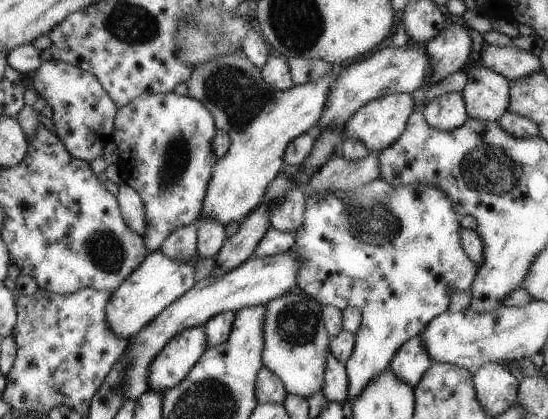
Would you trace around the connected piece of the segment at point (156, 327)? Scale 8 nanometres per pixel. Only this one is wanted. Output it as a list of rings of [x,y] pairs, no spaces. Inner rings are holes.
[[[288,250],[280,254],[264,257],[248,257],[240,266],[224,272],[222,276],[204,277],[196,281],[182,296],[173,300],[158,316],[150,319],[136,336],[128,338],[124,356],[130,358],[126,364],[126,380],[122,387],[124,399],[136,400],[143,392],[148,391],[148,368],[152,358],[164,348],[174,335],[182,330],[203,326],[212,316],[221,312],[232,311],[267,303],[269,300],[296,290],[296,270],[298,260],[296,252]]]

